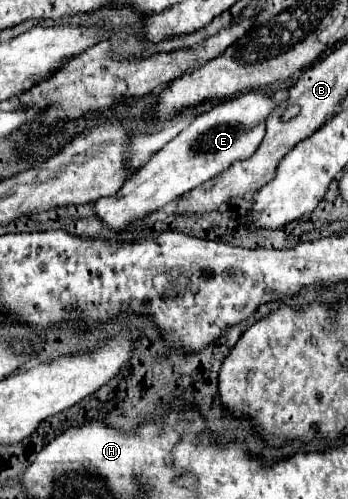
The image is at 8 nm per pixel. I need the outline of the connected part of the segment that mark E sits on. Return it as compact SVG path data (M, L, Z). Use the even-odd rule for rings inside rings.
M261 91L241 93L217 103L213 109L201 113L185 131L181 131L173 141L169 141L161 151L157 151L141 169L137 169L135 175L127 179L127 183L123 185L123 189L119 189L117 195L97 199L95 213L109 229L121 231L127 229L127 225L133 219L161 209L177 197L185 195L187 191L203 185L205 181L225 171L231 163L253 155L253 151L265 137L265 119L277 107L283 107L283 121L299 113L297 105L291 105L287 101L277 103L271 95Z

